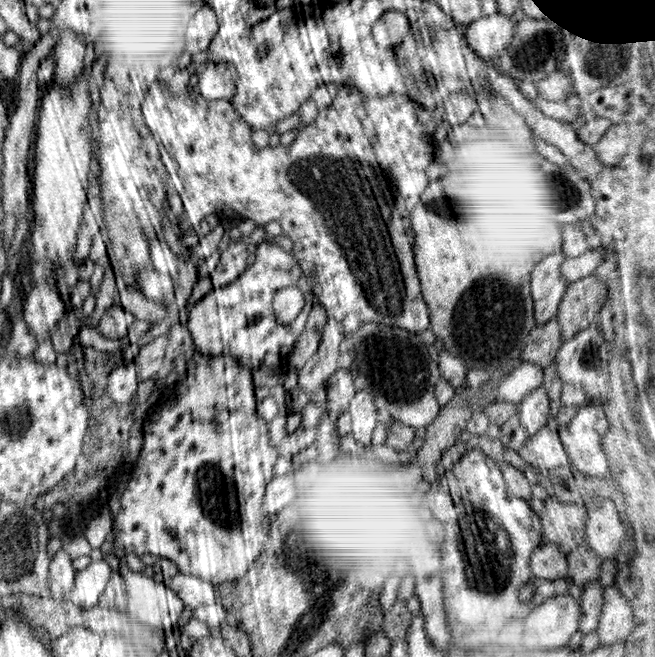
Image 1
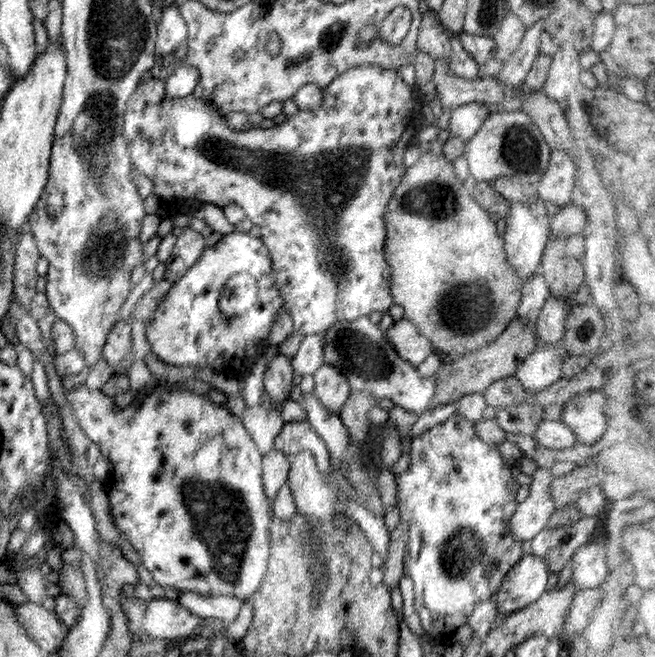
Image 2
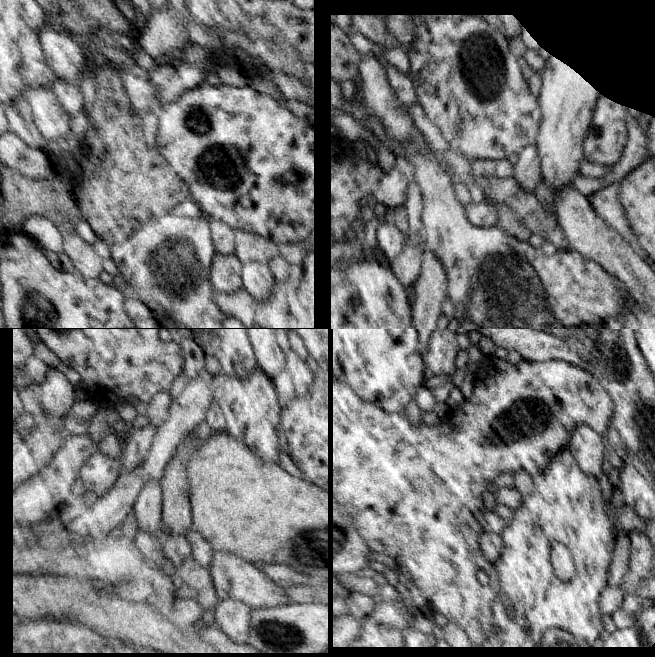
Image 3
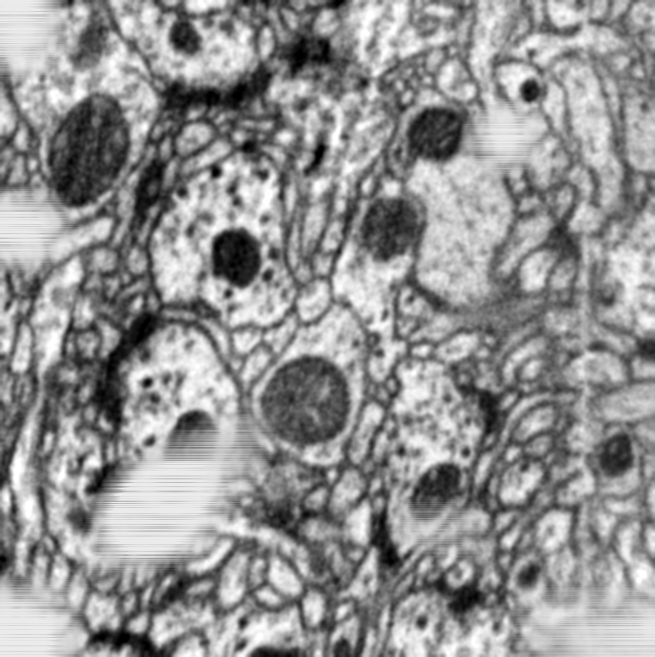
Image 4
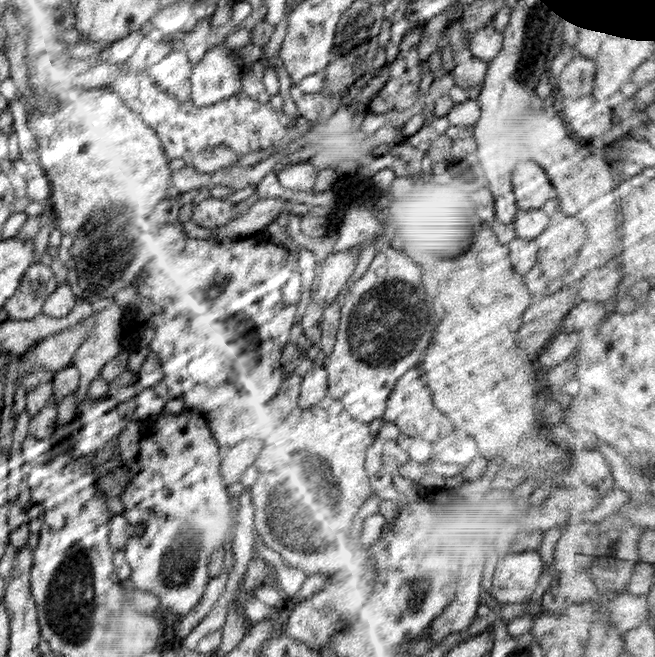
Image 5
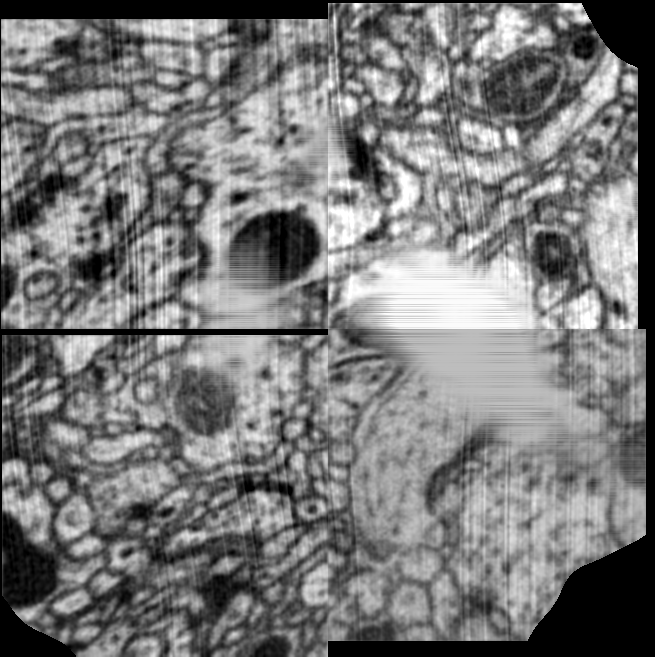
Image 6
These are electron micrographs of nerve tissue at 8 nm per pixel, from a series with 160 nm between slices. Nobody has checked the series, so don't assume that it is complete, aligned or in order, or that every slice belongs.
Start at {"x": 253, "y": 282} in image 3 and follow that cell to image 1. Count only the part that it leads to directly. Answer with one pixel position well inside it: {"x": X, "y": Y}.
{"x": 326, "y": 362}

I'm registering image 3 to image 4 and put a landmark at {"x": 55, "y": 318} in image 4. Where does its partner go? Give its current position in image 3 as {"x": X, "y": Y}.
{"x": 417, "y": 159}

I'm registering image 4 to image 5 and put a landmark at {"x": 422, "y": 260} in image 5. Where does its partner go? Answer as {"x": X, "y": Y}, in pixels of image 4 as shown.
{"x": 416, "y": 165}

